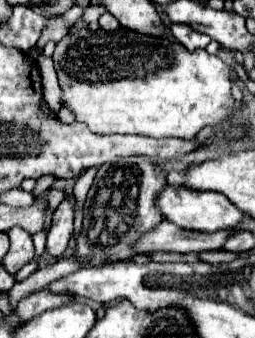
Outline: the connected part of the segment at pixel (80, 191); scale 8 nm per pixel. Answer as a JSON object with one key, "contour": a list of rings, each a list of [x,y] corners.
{"contour":[[[99,166],[91,167],[86,170],[85,173],[81,173],[73,188],[73,194],[77,203],[81,207],[82,213],[84,213],[84,201],[86,200],[87,193],[94,182],[98,167]]]}

